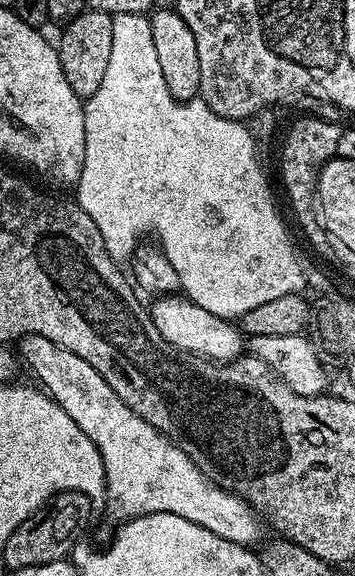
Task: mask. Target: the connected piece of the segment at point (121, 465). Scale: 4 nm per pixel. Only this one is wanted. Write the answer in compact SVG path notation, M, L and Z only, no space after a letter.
M42 336L22 337L18 342L18 357L32 368L34 376L42 382L42 388L49 397L59 402L66 415L74 419L78 427L82 427L85 437L90 439L98 447L102 455L104 464L104 492L108 509L119 519L131 519L142 515L154 515L155 513L171 513L172 515L182 515L182 519L190 519L190 523L198 523L198 527L206 527L214 535L226 539L230 543L236 543L245 547L255 546L255 541L260 537L261 518L250 508L240 497L226 492L222 487L218 487L166 435L162 435L150 423L140 419L137 413L132 413L118 395L112 393L110 383L100 379L98 371L94 367L83 363L71 363L70 354L66 347L58 347L58 343L50 343L50 339Z

